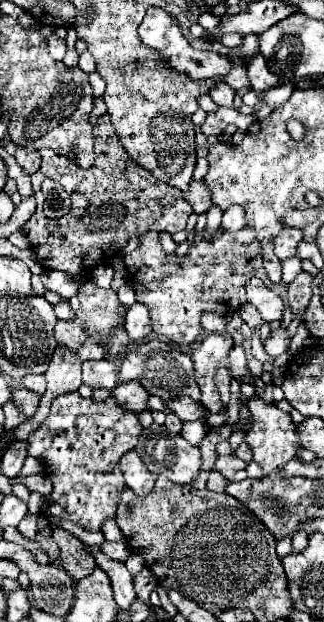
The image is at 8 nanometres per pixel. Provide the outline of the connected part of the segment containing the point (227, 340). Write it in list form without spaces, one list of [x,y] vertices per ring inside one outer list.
[[[210,333],[202,337],[190,353],[194,371],[196,371],[196,383],[202,391],[200,401],[210,413],[218,413],[222,409],[220,395],[214,385],[214,371],[218,367],[228,367],[228,351],[232,347],[234,347],[234,341],[230,335]]]

